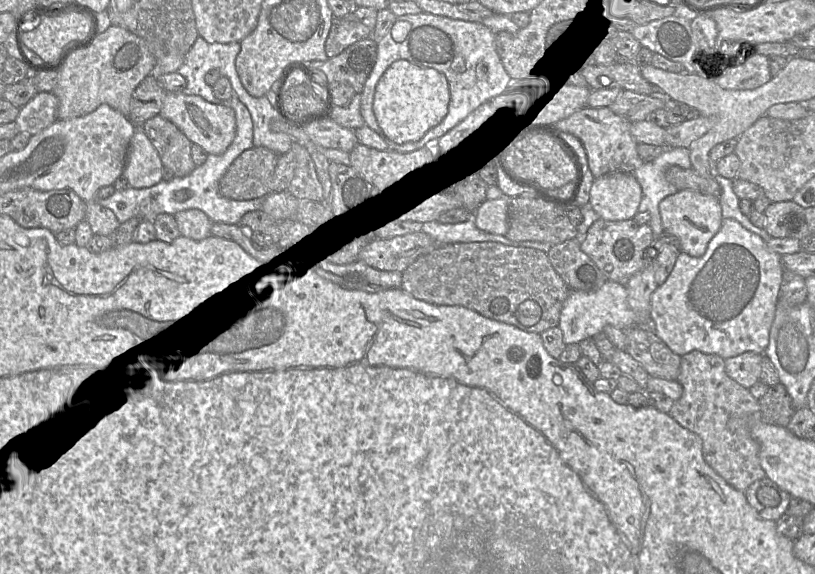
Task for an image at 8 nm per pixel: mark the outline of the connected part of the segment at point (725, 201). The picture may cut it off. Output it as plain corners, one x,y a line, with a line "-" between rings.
714,173
714,178
721,188
719,202
722,209
722,217
724,219
734,219
750,232
759,235
765,242
772,237
765,229
754,226
749,217
745,216
740,210
740,199
733,190
733,180
724,178

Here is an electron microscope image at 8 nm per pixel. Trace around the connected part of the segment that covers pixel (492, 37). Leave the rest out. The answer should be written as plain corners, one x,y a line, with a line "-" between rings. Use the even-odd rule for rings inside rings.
423,11
419,14
406,14
396,17
386,35
378,42
376,62
361,93
361,113
366,125
378,132
392,148
400,151
411,151
429,144
437,145
437,140
459,120
488,99
494,99
511,80
511,73
503,64
496,50
496,35
484,24

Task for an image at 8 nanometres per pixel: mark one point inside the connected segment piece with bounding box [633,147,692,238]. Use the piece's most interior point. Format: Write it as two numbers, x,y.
651,175

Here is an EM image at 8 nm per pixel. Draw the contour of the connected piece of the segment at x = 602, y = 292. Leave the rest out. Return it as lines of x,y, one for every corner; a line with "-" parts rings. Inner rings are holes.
606,281
595,292
569,290
569,295
560,313
558,327
563,334
566,345
578,344
587,338
600,334
606,325
613,325
620,329
639,327
637,317
627,301
627,287
613,281

